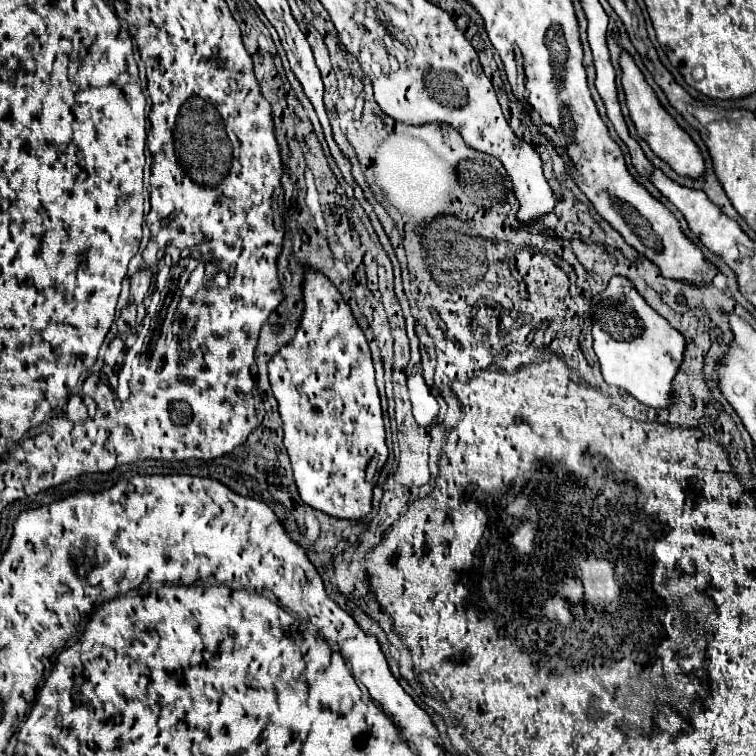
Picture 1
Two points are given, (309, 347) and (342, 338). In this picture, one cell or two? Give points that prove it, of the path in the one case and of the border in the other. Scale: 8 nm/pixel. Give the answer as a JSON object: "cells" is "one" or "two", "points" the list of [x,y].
{"cells":"one","points":[[334,346]]}

